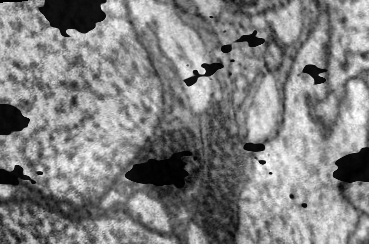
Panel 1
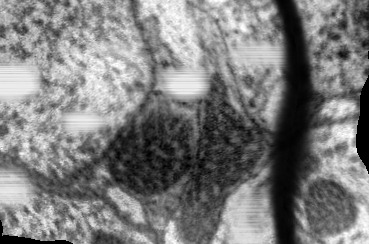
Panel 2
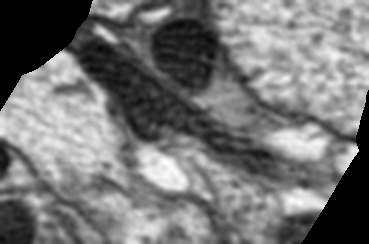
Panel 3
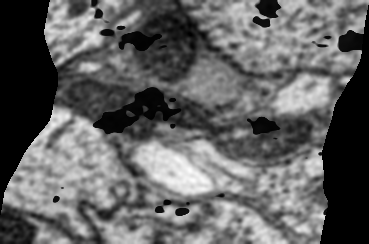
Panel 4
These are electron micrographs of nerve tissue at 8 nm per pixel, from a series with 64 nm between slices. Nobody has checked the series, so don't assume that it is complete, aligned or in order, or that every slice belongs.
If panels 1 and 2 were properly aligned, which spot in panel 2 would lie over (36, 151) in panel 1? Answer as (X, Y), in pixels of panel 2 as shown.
(16, 125)

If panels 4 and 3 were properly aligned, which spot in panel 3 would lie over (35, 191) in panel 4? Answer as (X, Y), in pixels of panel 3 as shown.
(23, 130)

